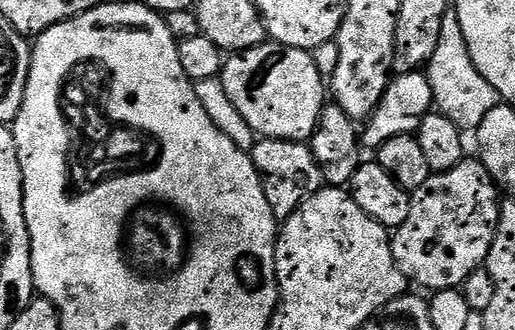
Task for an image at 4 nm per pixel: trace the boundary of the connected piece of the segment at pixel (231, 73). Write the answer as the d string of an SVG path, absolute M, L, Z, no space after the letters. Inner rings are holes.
M265 41L249 51L229 54L224 60L218 78L226 89L226 97L230 97L234 109L238 109L246 125L250 125L253 136L265 139L289 139L295 143L311 140L314 129L318 125L318 117L326 105L326 81L318 73L318 69L314 69L310 51Z

